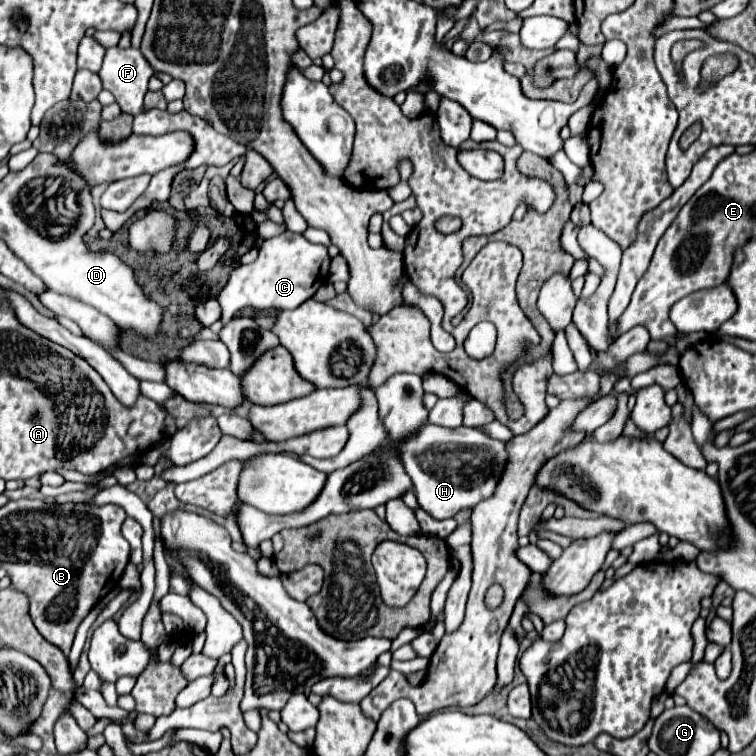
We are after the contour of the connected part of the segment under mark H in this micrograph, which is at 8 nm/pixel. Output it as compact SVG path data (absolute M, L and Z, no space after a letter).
M428 423L416 441L404 445L404 467L414 481L418 503L436 519L456 517L462 509L492 497L508 459L506 441L492 439L476 427L448 429Z

